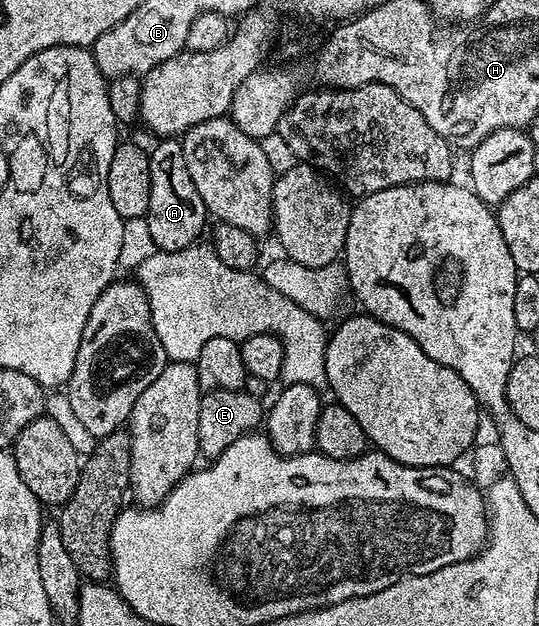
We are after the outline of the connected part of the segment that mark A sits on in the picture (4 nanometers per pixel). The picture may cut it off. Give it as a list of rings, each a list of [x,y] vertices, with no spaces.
[[[161,139],[151,149],[151,199],[149,210],[144,219],[154,240],[157,251],[170,253],[183,251],[187,247],[198,244],[202,240],[201,232],[205,229],[207,210],[203,203],[203,195],[195,188],[191,174],[187,171],[187,162],[183,160],[183,147],[180,140]]]

